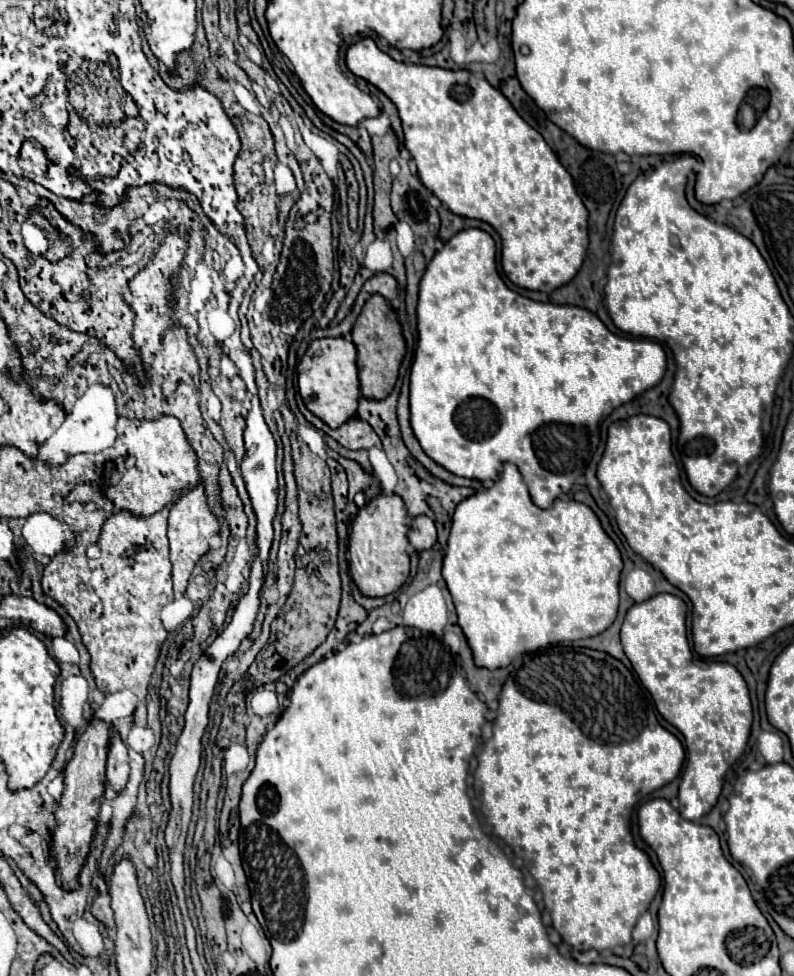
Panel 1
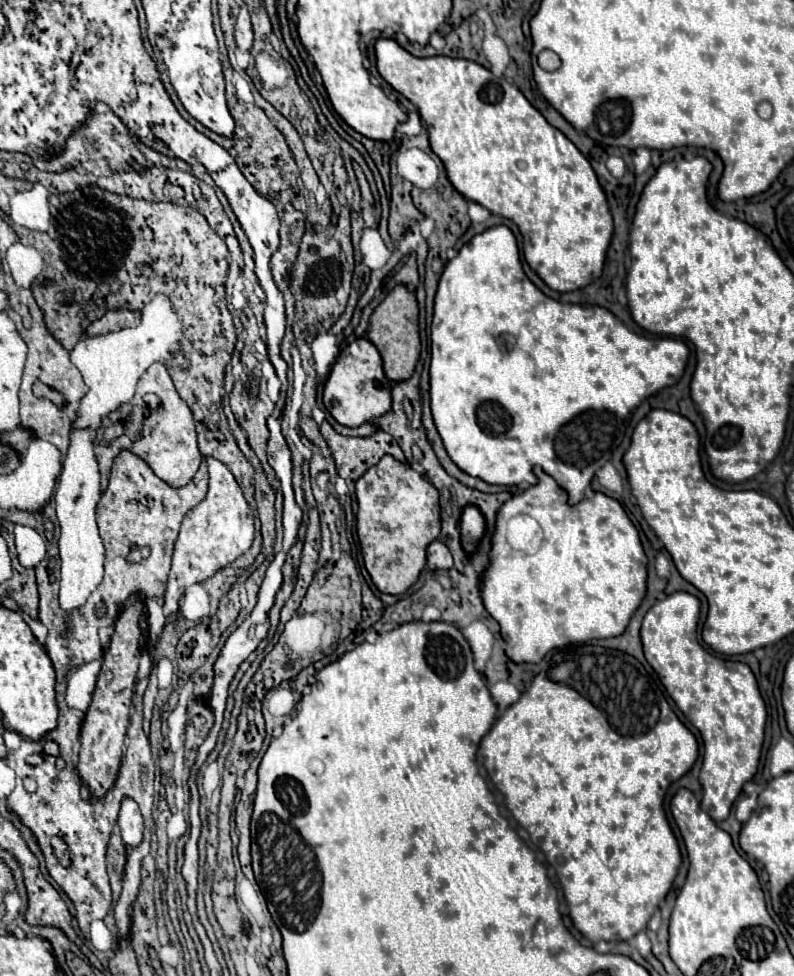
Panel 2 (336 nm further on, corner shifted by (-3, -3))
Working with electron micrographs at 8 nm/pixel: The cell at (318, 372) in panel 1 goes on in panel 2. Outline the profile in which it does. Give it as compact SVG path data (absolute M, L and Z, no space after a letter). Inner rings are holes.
M357 339L347 349L343 349L333 363L325 383L323 403L337 423L345 427L359 427L383 417L391 409L391 387L393 383L385 377L377 347L367 339Z

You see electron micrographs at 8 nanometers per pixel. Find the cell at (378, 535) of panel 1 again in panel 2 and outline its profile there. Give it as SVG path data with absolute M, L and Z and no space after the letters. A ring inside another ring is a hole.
M385 455L377 465L367 469L355 489L359 503L357 535L371 581L381 593L401 595L419 579L427 563L425 549L441 531L439 491L425 475L391 455Z

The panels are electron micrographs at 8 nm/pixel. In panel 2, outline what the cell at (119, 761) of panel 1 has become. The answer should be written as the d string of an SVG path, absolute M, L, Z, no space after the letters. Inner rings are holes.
M123 799L121 811L119 811L119 827L125 847L139 847L143 841L143 817L139 813L139 807L133 799Z

